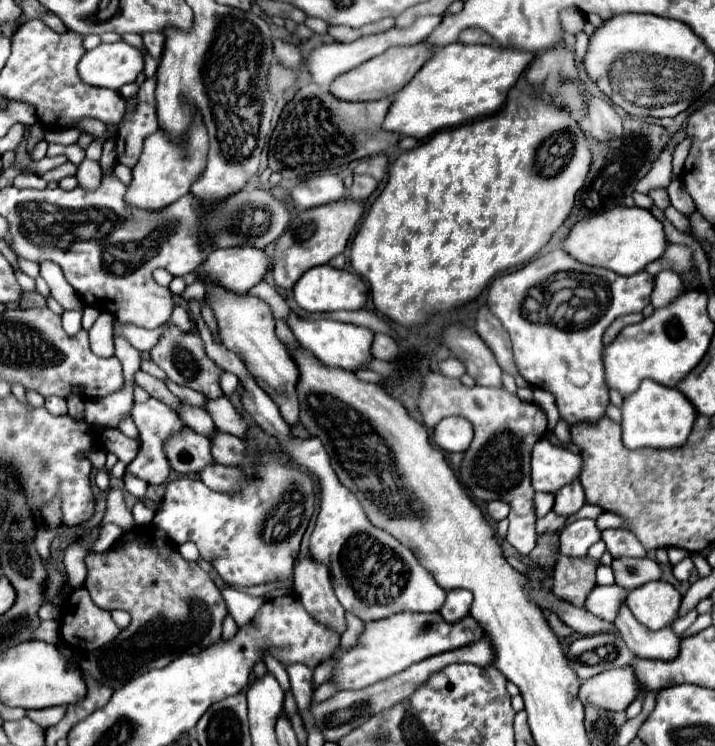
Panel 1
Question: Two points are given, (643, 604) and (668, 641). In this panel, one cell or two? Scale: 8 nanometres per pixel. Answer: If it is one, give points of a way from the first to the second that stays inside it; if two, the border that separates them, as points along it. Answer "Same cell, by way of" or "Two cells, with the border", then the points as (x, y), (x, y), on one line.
Two cells, with the border (626, 604), (635, 616), (635, 619), (649, 629), (659, 630), (672, 626)

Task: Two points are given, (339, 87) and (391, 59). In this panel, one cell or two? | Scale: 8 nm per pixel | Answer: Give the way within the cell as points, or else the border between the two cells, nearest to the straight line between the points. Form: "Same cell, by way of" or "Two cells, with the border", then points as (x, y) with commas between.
Same cell, by way of (369, 84)

